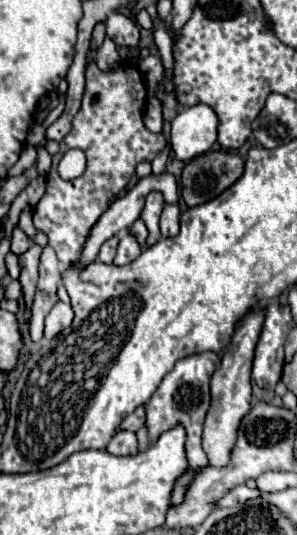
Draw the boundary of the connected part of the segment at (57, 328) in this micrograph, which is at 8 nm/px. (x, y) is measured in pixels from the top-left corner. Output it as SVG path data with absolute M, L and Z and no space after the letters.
M58 302L52 312L48 314L46 318L46 328L44 328L44 338L52 340L54 336L58 336L64 328L68 328L72 324L72 318L74 318L74 312L70 308L70 304L64 304L64 302Z

